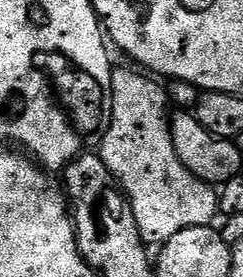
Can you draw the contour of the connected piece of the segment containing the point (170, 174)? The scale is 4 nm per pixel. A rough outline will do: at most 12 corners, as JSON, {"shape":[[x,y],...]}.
{"shape":[[111,69],[101,155],[162,246],[219,212],[173,150],[166,87]]}

